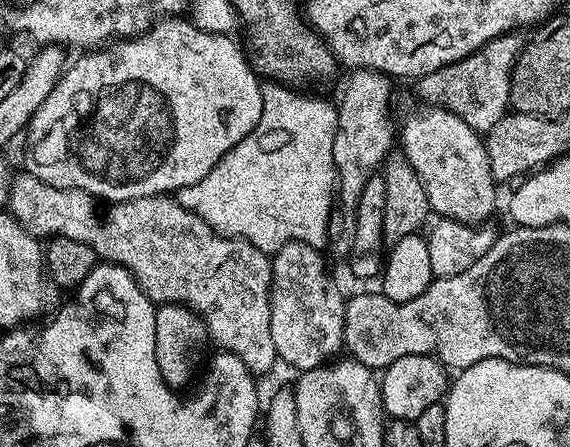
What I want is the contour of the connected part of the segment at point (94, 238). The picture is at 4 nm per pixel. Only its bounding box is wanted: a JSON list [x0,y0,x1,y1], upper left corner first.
[6,174,278,378]

